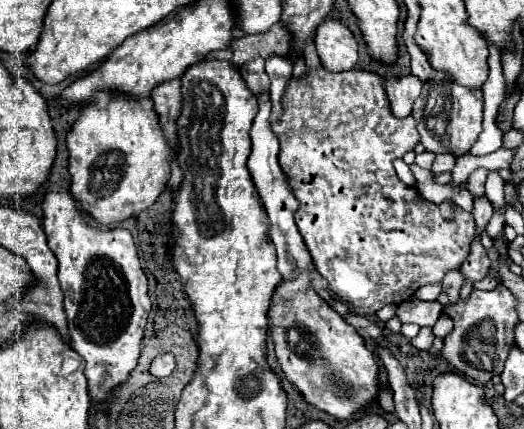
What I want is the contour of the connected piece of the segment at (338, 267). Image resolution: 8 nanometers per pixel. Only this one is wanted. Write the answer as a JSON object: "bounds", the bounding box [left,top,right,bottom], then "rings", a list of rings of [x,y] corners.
{"bounds":[272,66,474,316],"rings":[[[322,66],[314,68],[314,70],[306,70],[304,76],[300,78],[290,78],[282,96],[282,116],[272,124],[272,130],[276,132],[278,140],[280,140],[280,154],[278,154],[278,162],[282,166],[282,170],[288,174],[290,178],[290,188],[292,192],[296,190],[296,198],[300,202],[300,208],[296,210],[296,226],[304,238],[304,244],[308,246],[308,252],[314,260],[316,270],[322,274],[322,278],[328,280],[330,290],[342,300],[348,302],[354,308],[354,314],[360,316],[372,316],[376,314],[382,306],[386,304],[400,304],[406,302],[408,298],[414,296],[414,292],[420,286],[426,284],[436,284],[442,282],[444,274],[448,270],[456,270],[462,266],[462,262],[468,258],[470,254],[470,244],[474,240],[474,226],[472,226],[472,214],[462,210],[460,206],[456,206],[454,218],[444,218],[440,214],[440,206],[434,202],[428,202],[420,196],[418,190],[408,188],[406,184],[402,184],[396,176],[396,170],[392,166],[392,162],[396,158],[402,158],[408,150],[414,150],[414,146],[420,142],[420,134],[416,132],[416,124],[418,120],[412,116],[406,118],[394,118],[394,114],[390,114],[390,104],[386,102],[386,90],[384,90],[384,82],[378,74],[368,72],[368,70],[348,70],[348,72],[340,72],[340,74],[332,74],[324,70]]]}

